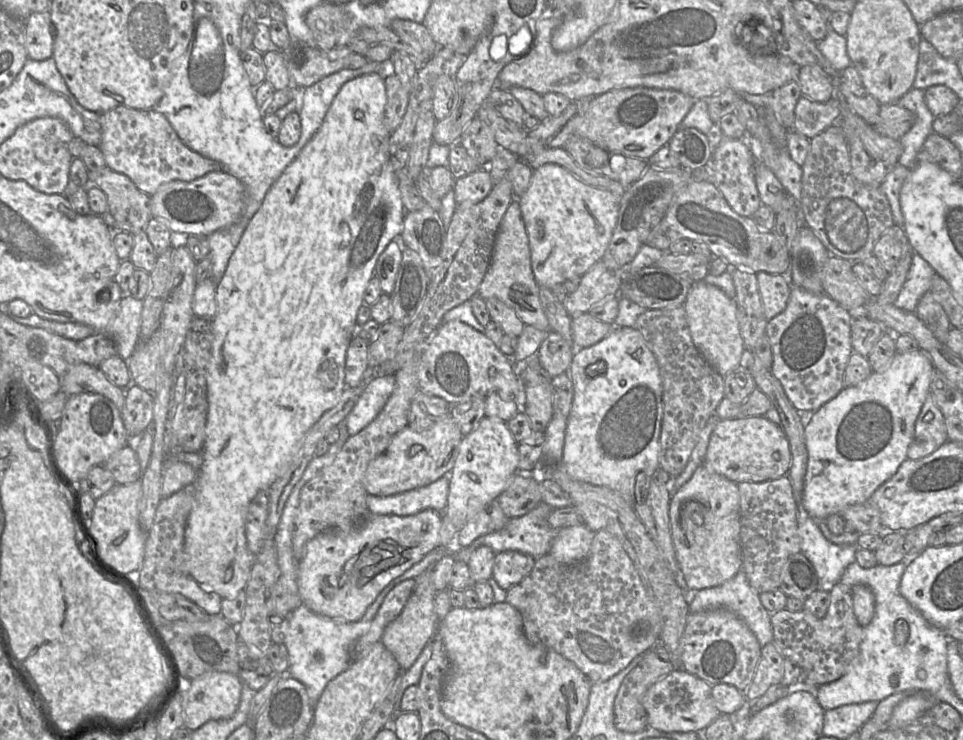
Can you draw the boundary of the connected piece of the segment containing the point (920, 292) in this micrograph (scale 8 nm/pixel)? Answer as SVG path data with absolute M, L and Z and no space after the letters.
M914 252L906 280L894 305L907 312L915 312L918 302L929 291L931 281L936 275L938 274L930 264Z

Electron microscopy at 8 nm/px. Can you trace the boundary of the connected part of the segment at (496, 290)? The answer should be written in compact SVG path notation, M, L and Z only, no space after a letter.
M513 199L508 206L495 237L489 268L478 288L477 295L483 300L497 298L513 309L525 324L539 330L551 331L539 298L539 286L531 266L531 252L520 205Z

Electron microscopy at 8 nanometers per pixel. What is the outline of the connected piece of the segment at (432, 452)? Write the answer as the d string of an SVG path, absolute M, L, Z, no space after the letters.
M450 414L422 432L405 427L393 437L385 452L369 463L364 476L367 493L380 497L390 496L429 485L444 475L449 476L462 437Z

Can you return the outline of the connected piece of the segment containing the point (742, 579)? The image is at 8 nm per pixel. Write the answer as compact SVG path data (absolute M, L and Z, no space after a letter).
M739 569L735 576L720 585L687 591L687 603L691 613L718 609L731 611L745 622L751 632L756 636L760 647L773 641L772 613L763 607L759 593L749 585L743 570Z

